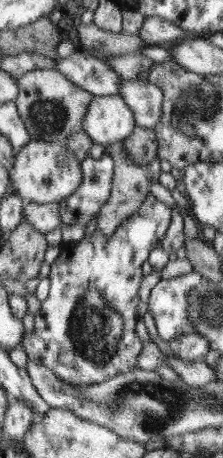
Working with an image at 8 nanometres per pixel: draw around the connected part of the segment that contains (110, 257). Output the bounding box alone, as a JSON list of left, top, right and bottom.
[21,192,172,386]

